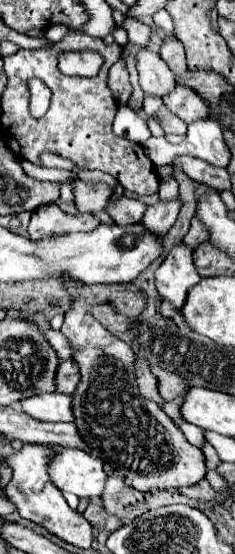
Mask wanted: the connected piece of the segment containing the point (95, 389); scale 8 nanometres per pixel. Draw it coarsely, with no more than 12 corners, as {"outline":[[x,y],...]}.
{"outline":[[63,278],[79,434],[137,490],[193,486],[205,456],[137,390],[91,308],[135,318],[135,284]]}

